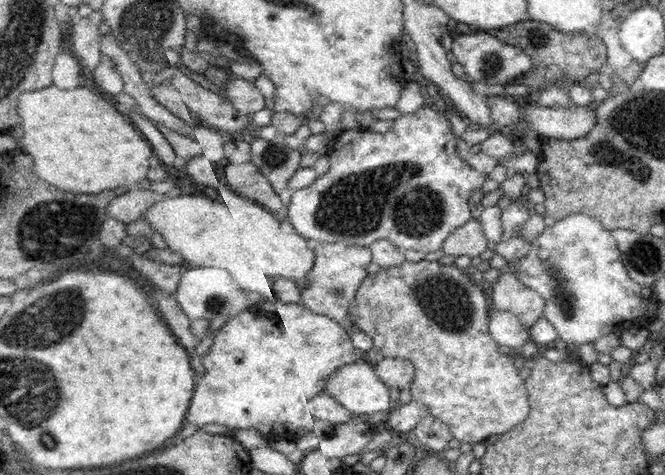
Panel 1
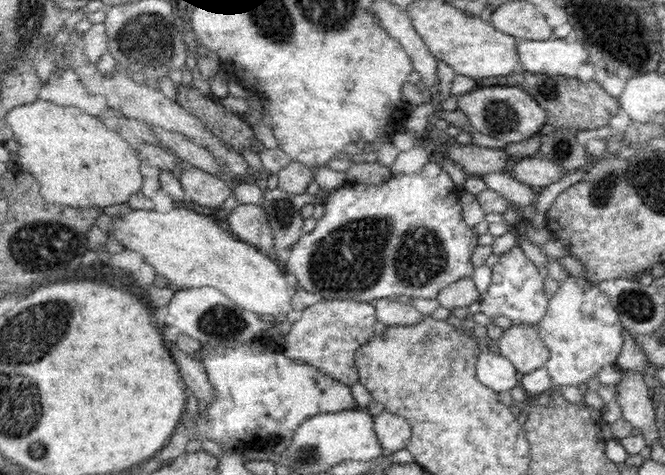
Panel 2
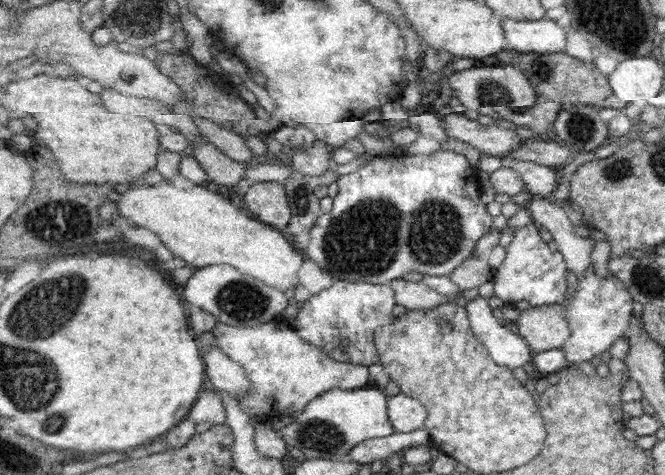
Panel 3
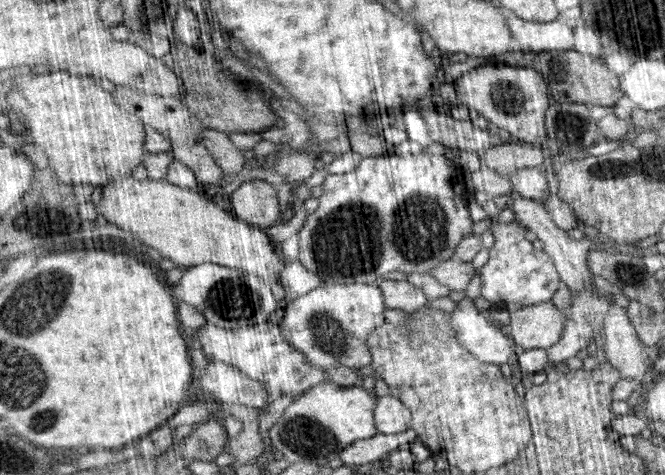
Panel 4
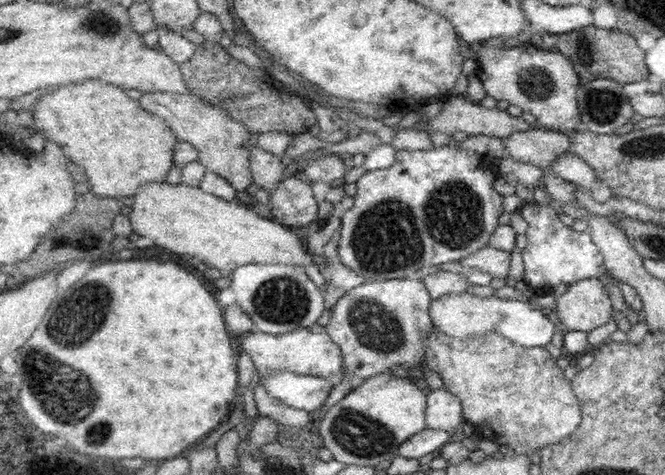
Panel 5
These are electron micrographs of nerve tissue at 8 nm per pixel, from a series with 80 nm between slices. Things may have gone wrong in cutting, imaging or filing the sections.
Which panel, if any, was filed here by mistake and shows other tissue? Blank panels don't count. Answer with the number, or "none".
none

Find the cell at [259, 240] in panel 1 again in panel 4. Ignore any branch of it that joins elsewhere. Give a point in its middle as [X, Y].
[183, 225]

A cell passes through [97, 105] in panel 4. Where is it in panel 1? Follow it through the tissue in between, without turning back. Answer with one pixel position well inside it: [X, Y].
[81, 143]

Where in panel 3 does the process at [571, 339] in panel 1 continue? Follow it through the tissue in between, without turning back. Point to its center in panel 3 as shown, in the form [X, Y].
[600, 312]

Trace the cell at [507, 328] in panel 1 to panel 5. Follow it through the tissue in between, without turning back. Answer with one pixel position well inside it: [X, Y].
[461, 316]

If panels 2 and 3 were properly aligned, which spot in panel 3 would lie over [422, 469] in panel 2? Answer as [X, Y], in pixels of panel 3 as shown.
[437, 448]

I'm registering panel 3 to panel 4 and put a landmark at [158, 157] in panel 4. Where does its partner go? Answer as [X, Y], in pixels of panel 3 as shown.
[171, 157]

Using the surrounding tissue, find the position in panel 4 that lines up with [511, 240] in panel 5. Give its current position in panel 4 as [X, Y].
[471, 254]

